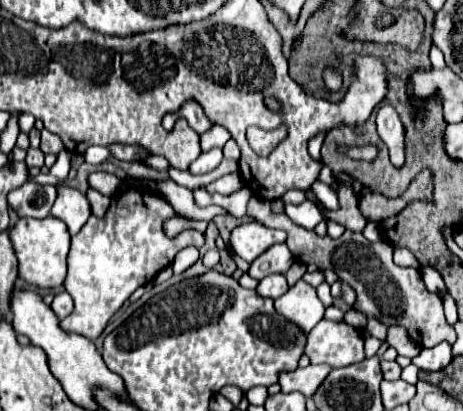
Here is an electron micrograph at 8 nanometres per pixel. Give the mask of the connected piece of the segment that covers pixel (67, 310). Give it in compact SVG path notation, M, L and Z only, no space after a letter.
M59 292L59 294L53 298L51 308L53 308L55 316L57 316L59 320L63 320L65 316L71 314L71 310L73 310L73 300L71 300L71 296L69 296L67 292Z

